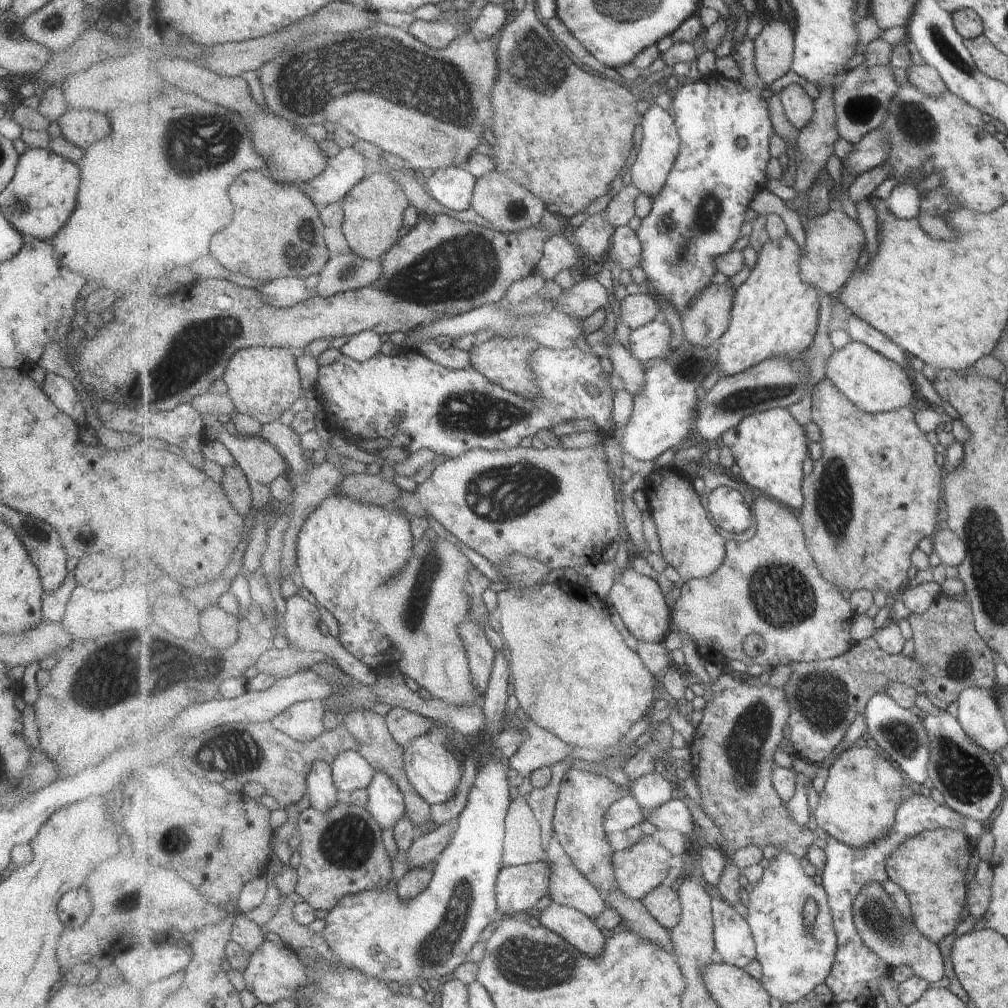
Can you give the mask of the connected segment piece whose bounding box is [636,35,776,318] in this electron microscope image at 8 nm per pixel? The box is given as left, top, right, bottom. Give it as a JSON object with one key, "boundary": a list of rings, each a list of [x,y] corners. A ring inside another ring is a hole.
{"boundary":[[[747,35],[742,42],[733,41],[731,56],[741,67],[743,76],[740,79],[730,79],[719,72],[712,72],[695,83],[678,87],[673,100],[673,117],[682,138],[681,150],[666,185],[661,193],[652,198],[652,209],[636,230],[643,247],[641,268],[648,278],[642,290],[656,296],[662,295],[681,318],[690,300],[711,284],[711,278],[718,271],[715,264],[717,258],[730,253],[733,244],[741,238],[747,208],[754,196],[766,189],[769,180],[766,171],[772,159],[769,140],[776,130],[773,130],[767,99],[763,98],[764,80],[756,69],[755,45],[755,41]],[[739,138],[745,138],[747,142],[742,150],[737,146]]]}

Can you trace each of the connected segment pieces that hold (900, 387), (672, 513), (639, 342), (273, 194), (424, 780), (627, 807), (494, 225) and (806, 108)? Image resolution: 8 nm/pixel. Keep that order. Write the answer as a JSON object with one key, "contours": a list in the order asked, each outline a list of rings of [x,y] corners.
{"contours":[[[[851,341],[846,347],[837,350],[827,361],[827,379],[861,410],[871,414],[888,413],[911,407],[913,398],[913,381],[903,367],[894,360],[879,354],[870,346]]],[[[667,466],[656,469],[647,476],[643,490],[655,525],[659,553],[677,571],[681,581],[685,582],[711,576],[726,559],[727,540],[713,528],[713,518],[700,505],[701,498],[691,482],[692,479],[685,474],[685,469]]],[[[662,318],[631,330],[629,348],[641,362],[662,359],[669,353],[669,346],[671,328]]],[[[243,172],[229,190],[231,202],[235,204],[235,220],[233,224],[215,236],[211,244],[211,254],[231,272],[245,274],[253,280],[273,280],[281,276],[291,276],[296,279],[305,279],[313,274],[321,274],[326,268],[331,254],[325,244],[323,232],[325,224],[319,217],[319,207],[307,198],[301,188],[295,184],[277,184],[271,178],[263,176],[261,172]]],[[[427,733],[414,738],[405,747],[407,778],[415,790],[418,790],[418,793],[431,805],[439,805],[446,800],[451,800],[461,784],[461,778],[465,777],[460,756],[452,748],[445,746],[442,739],[437,734]]],[[[631,793],[611,805],[604,819],[604,829],[611,833],[622,833],[631,830],[633,826],[640,825],[646,820],[642,806]]],[[[493,170],[481,175],[476,182],[471,213],[475,221],[502,233],[518,233],[526,228],[537,227],[548,210],[542,198],[535,196],[528,188],[519,186],[508,174]]],[[[797,83],[783,88],[779,96],[790,123],[798,128],[799,132],[802,131],[815,114],[814,100],[807,94],[805,88]]]]}

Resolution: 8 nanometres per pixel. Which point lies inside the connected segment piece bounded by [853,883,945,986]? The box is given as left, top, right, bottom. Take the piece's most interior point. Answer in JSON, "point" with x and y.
{"point":[881,924]}

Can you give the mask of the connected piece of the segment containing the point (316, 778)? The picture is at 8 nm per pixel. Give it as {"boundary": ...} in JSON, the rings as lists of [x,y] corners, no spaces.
{"boundary":[[[319,759],[314,762],[307,784],[309,802],[317,810],[329,812],[341,801],[341,792],[335,784],[332,765],[326,760]]]}

